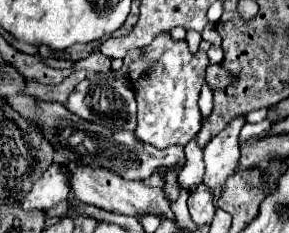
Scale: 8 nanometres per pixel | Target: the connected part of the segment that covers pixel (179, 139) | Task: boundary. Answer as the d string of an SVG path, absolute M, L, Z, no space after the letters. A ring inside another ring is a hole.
M159 35L151 47L143 49L141 59L131 63L129 79L137 97L137 139L157 149L181 145L185 147L201 127L201 111L197 107L199 91L205 81L205 67L209 65L207 53L197 51L191 55L187 41L171 41L169 35Z

